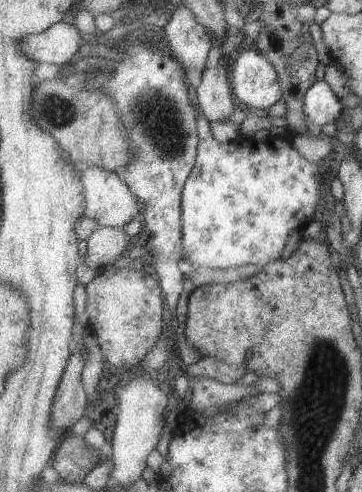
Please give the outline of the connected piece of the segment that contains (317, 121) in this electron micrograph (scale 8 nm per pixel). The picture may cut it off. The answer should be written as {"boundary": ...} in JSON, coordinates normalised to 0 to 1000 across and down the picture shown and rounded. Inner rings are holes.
{"boundary":[[[887,161],[870,173],[854,175],[843,201],[843,230],[851,246],[870,254],[928,254],[948,234],[948,205],[942,195],[914,177],[903,161]]]}

